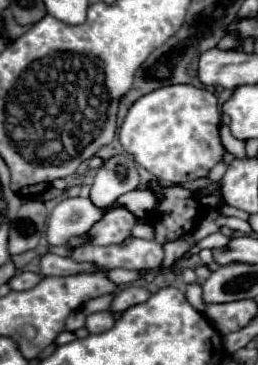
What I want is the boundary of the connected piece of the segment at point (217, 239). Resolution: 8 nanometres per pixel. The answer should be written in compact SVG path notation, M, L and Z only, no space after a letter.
M215 232L215 234L209 234L207 238L203 238L191 252L199 252L201 248L223 248L223 246L227 246L227 242L229 242L229 238L225 234Z

